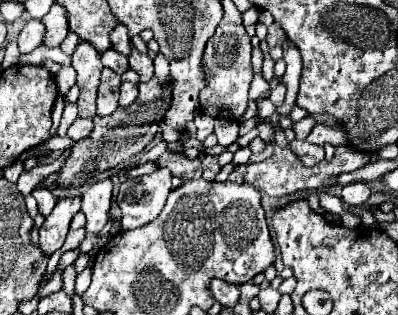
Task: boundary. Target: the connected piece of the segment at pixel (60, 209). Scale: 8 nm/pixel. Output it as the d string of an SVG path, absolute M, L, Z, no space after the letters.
M72 196L72 198L58 200L54 210L46 216L46 222L42 224L42 228L38 232L40 248L44 250L46 256L56 252L64 244L66 234L70 230L70 220L78 210L80 210L80 198Z

